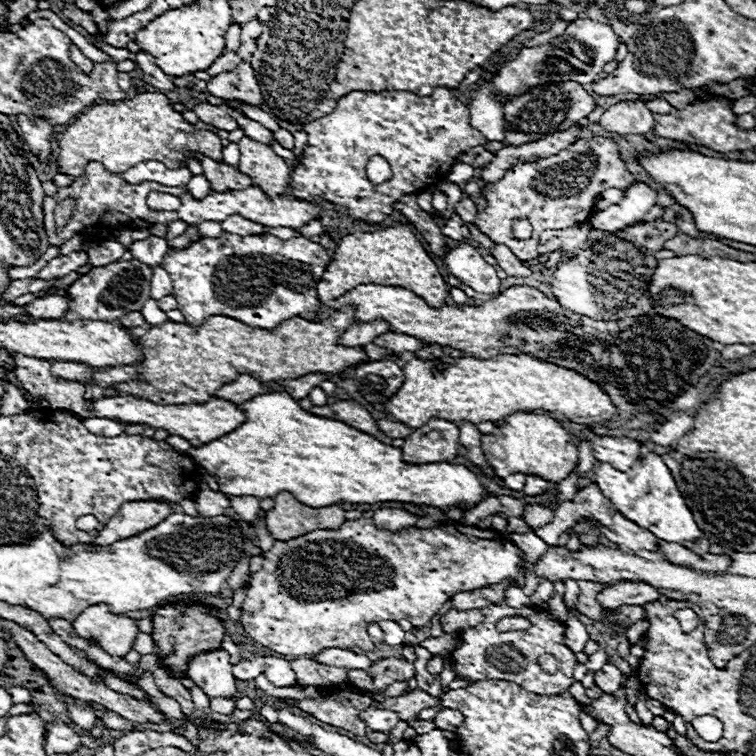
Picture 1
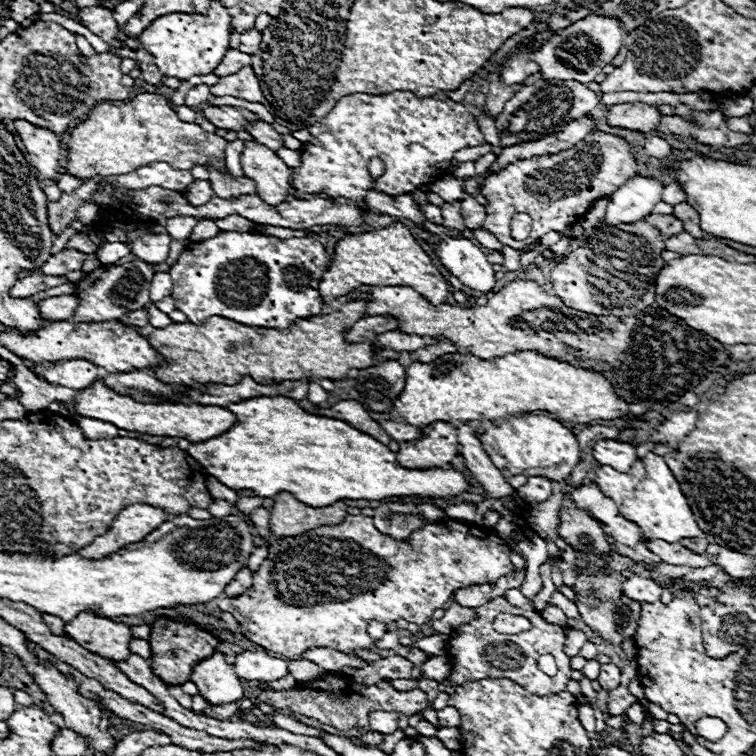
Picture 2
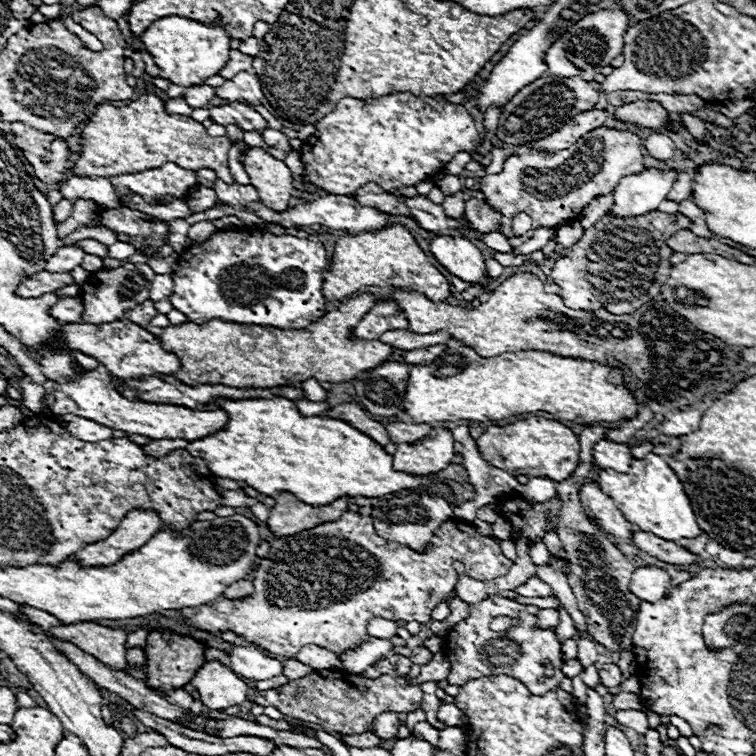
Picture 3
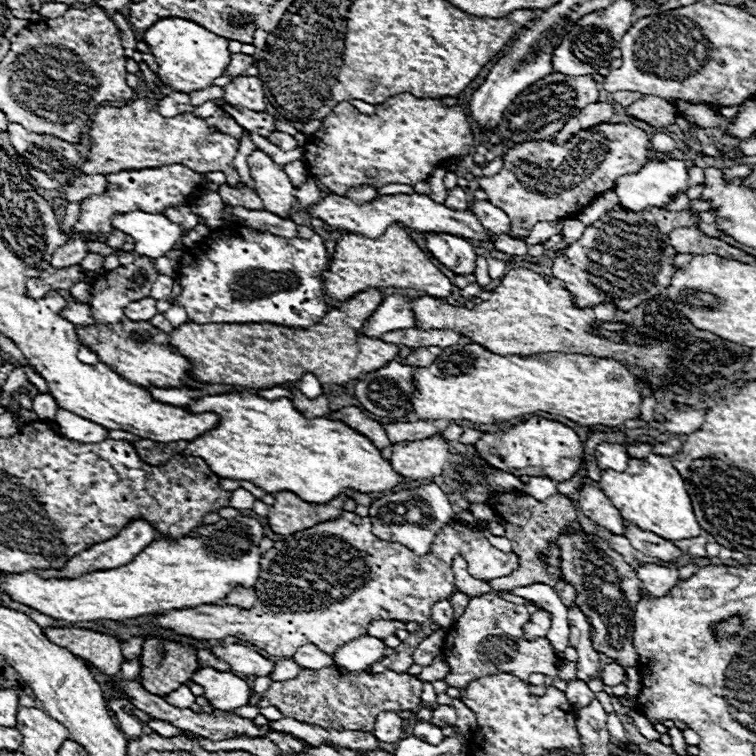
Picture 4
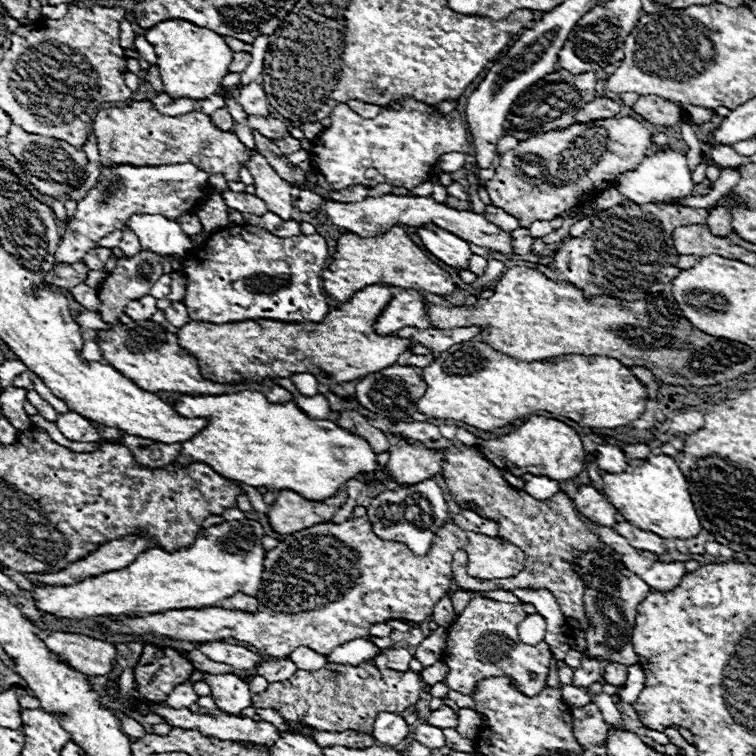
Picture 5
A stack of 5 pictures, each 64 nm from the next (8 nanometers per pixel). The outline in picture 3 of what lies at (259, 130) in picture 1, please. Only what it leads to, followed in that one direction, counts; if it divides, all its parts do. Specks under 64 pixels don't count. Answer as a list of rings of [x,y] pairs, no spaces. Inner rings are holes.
[[[268,128],[268,132],[262,134],[262,138],[266,140],[266,144],[278,148],[278,150],[284,150],[284,152],[290,152],[292,146],[290,146],[290,138],[286,134],[282,134],[280,130],[274,130],[274,128]]]

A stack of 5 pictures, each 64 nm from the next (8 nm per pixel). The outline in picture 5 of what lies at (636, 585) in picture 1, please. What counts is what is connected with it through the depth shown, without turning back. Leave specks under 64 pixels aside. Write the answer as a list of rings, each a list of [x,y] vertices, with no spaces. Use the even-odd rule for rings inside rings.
[[[654,562],[652,568],[648,568],[640,578],[652,590],[668,590],[678,586],[684,574],[686,574],[684,562]]]

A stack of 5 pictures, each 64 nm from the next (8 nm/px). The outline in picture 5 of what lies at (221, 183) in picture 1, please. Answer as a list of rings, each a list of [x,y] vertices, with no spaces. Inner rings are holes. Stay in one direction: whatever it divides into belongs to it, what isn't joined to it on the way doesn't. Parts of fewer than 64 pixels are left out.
[[[224,190],[224,192],[222,192],[222,198],[224,198],[224,202],[228,204],[228,208],[238,210],[238,212],[242,212],[242,214],[256,214],[256,216],[262,216],[262,214],[268,212],[266,204],[264,204],[260,198],[256,198],[254,194]]]

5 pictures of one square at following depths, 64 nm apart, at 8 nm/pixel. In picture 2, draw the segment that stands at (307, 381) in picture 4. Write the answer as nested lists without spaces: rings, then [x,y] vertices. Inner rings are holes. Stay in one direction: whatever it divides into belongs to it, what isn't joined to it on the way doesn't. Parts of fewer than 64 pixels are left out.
[[[312,380],[308,386],[308,400],[312,404],[324,404],[328,400],[328,392],[316,380]]]

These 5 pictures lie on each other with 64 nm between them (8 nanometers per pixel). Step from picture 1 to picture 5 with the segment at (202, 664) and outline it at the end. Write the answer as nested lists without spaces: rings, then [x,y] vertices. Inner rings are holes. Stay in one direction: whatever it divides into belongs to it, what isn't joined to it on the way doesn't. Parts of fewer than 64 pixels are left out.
[[[204,674],[202,682],[206,682],[212,690],[212,698],[216,706],[230,714],[230,716],[240,716],[240,712],[248,706],[252,706],[252,692],[244,680],[240,680],[236,674]]]

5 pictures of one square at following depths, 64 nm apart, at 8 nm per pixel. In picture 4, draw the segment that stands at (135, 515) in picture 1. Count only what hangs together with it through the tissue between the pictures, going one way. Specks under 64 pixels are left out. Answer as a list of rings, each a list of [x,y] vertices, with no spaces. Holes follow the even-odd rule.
[[[146,520],[130,522],[116,538],[100,542],[74,556],[54,578],[78,578],[96,570],[110,570],[128,564],[156,538],[154,528]]]

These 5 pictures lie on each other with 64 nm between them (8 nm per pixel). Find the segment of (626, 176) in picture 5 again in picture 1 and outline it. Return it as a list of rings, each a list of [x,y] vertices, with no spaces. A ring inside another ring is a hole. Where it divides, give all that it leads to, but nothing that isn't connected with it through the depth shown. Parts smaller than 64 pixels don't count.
[[[634,182],[624,190],[624,198],[618,204],[612,204],[606,210],[598,212],[588,228],[604,232],[622,230],[624,226],[642,220],[648,214],[648,210],[656,204],[656,196],[658,192],[648,184]]]

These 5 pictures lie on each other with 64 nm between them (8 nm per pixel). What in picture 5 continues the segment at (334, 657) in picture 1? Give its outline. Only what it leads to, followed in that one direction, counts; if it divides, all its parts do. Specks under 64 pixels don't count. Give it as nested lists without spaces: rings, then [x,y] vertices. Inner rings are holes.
[[[296,648],[294,652],[288,654],[288,660],[292,660],[298,670],[306,670],[306,672],[314,672],[316,668],[324,668],[324,664],[328,664],[326,656],[312,652],[310,648]]]

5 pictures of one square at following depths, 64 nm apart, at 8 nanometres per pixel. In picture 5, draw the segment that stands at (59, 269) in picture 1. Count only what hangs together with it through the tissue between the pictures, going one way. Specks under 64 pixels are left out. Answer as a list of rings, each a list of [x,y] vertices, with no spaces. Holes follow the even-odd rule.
[[[190,162],[168,166],[104,166],[100,168],[96,186],[88,190],[88,194],[82,200],[78,200],[74,218],[66,222],[62,240],[56,248],[56,262],[72,264],[76,260],[82,260],[100,238],[108,236],[114,230],[130,230],[126,222],[134,214],[160,214],[168,220],[178,220],[180,216],[194,212],[194,208],[208,196],[208,192],[208,174]]]

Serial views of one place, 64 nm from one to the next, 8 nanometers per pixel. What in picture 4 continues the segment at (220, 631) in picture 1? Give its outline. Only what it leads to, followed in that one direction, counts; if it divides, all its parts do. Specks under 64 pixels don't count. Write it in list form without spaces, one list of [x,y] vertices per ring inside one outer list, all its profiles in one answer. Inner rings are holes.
[[[146,638],[140,664],[142,688],[160,698],[186,684],[198,670],[196,652],[190,646],[160,638]]]

